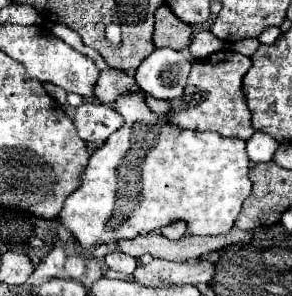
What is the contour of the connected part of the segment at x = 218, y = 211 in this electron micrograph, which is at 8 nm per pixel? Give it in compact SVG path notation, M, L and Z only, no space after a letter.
M127 93L119 97L115 109L123 115L125 125L89 157L89 163L81 173L81 185L65 199L59 223L69 229L85 249L159 231L177 219L183 219L193 235L229 233L241 211L241 205L252 190L248 177L251 166L245 149L246 142L221 137L213 131L179 131L169 127L159 115L149 111L141 93Z

